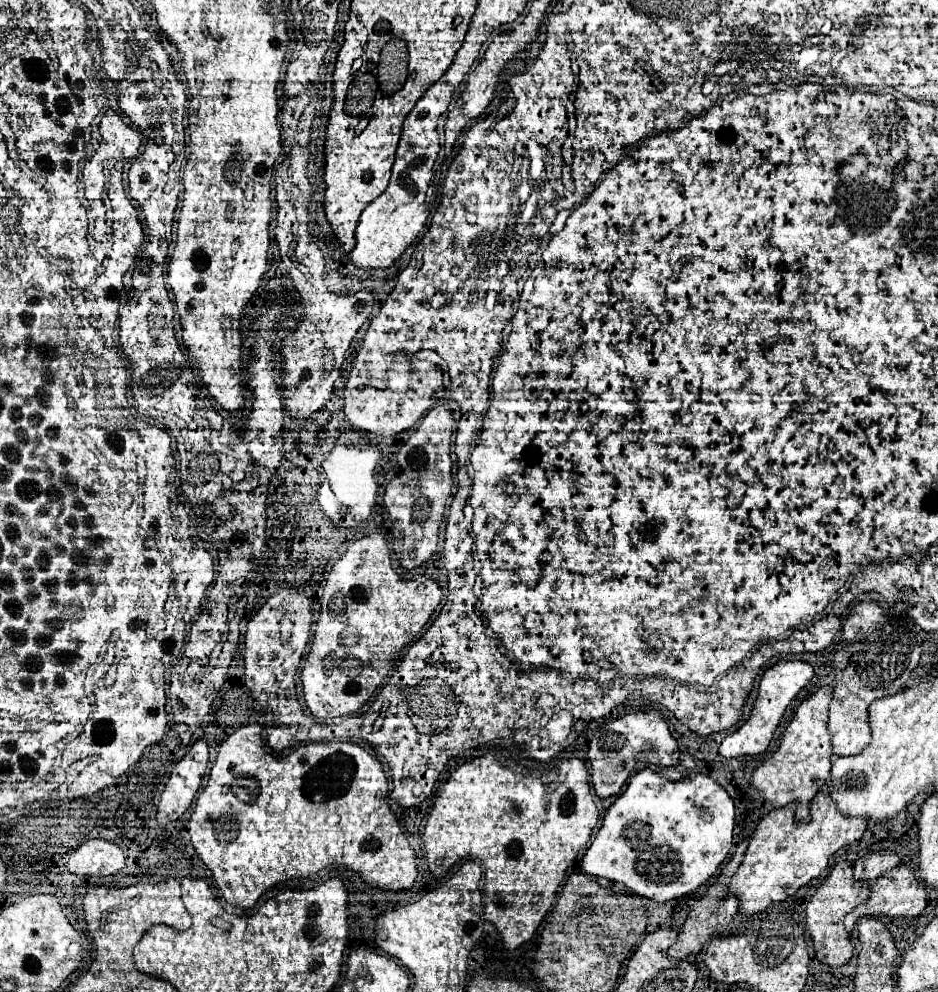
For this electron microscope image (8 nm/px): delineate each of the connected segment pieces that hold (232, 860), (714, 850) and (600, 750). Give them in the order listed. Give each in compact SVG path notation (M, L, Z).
M257 723L245 725L219 747L205 791L199 795L188 822L191 843L211 869L225 901L241 909L251 909L277 883L309 877L331 865L343 865L359 873L371 887L407 891L417 877L415 853L387 805L387 787L383 765L359 745L309 743L283 757L265 751L263 729Z
M643 769L607 809L581 867L589 875L627 885L635 895L665 903L689 895L717 871L733 845L734 825L734 801L711 777L667 781Z
M639 711L629 713L595 731L589 743L589 763L595 793L597 797L607 799L621 793L625 781L637 771L637 765L675 767L679 763L679 751L677 741L671 737L665 719L657 711Z

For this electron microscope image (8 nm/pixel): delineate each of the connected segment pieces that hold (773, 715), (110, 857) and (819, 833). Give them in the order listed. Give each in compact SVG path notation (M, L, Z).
M781 661L767 669L759 683L759 695L751 709L751 717L731 735L727 735L719 747L721 757L741 757L741 755L761 755L769 747L773 733L787 709L787 705L795 699L795 695L813 679L813 667L805 661Z
M91 839L83 845L79 845L67 863L69 873L75 875L95 875L95 877L107 877L115 875L125 865L123 851L109 841L103 839Z
M819 791L811 803L811 819L807 823L795 821L793 805L773 809L755 829L749 849L731 879L731 891L737 891L739 911L743 915L755 915L771 903L785 901L799 887L815 879L825 867L829 857L843 845L859 841L867 829L865 817L847 817L837 809L829 793Z

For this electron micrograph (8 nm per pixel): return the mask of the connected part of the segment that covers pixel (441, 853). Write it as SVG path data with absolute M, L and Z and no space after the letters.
M493 755L477 757L463 763L445 783L437 797L423 833L423 847L431 873L441 879L453 863L473 859L485 873L485 919L493 923L501 935L507 951L527 943L547 915L565 877L569 863L587 845L599 821L599 811L591 795L587 767L581 759L563 761L563 769L551 771L541 777L511 773L501 767Z

